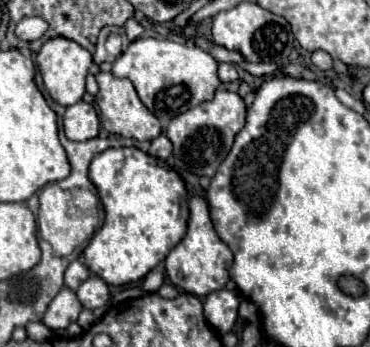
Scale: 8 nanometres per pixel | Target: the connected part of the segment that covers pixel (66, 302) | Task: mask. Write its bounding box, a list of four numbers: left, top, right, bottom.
[43,288,83,330]

